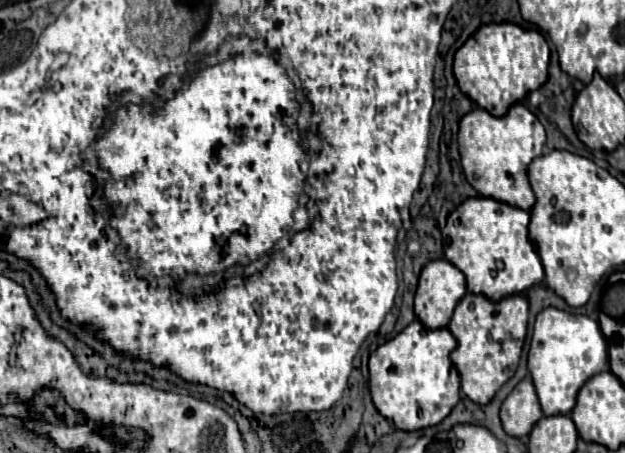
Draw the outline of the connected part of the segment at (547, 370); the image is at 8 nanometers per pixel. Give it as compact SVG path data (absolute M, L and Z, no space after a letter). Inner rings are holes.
M547 307L537 315L529 349L529 373L545 415L571 413L583 383L607 369L607 339L595 319L587 315L573 315L555 307Z

